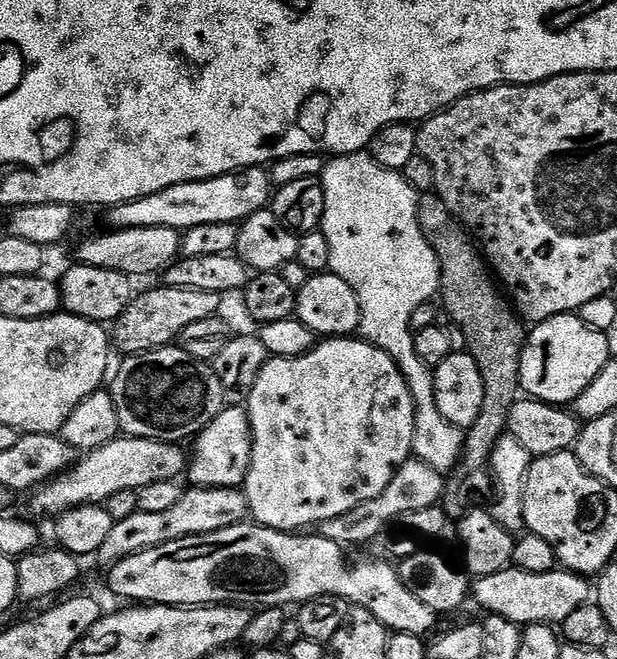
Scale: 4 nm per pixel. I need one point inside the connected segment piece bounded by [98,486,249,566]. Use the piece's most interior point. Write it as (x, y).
(201, 510)

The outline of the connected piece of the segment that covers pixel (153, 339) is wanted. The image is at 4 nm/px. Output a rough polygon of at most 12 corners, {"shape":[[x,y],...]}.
{"shape":[[159,286],[110,328],[121,353],[171,345],[217,315],[217,293]]}

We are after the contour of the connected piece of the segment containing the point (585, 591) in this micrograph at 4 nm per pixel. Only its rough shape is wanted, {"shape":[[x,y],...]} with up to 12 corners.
{"shape":[[509,566],[471,581],[485,613],[556,626],[589,603],[567,570]]}

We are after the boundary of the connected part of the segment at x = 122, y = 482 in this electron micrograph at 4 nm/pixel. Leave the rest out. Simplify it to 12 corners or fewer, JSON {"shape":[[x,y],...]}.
{"shape":[[124,436],[31,493],[38,515],[176,480],[186,452]]}

